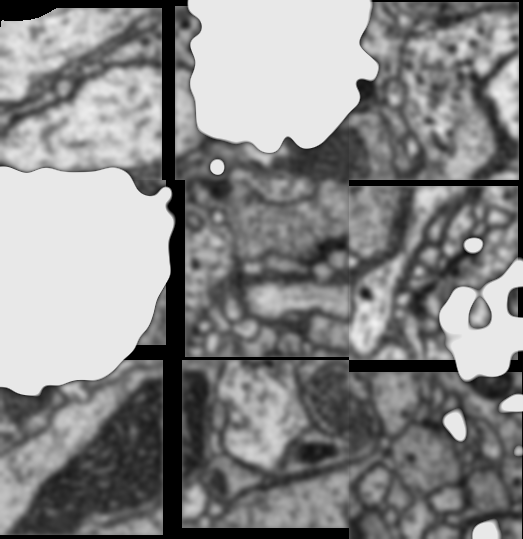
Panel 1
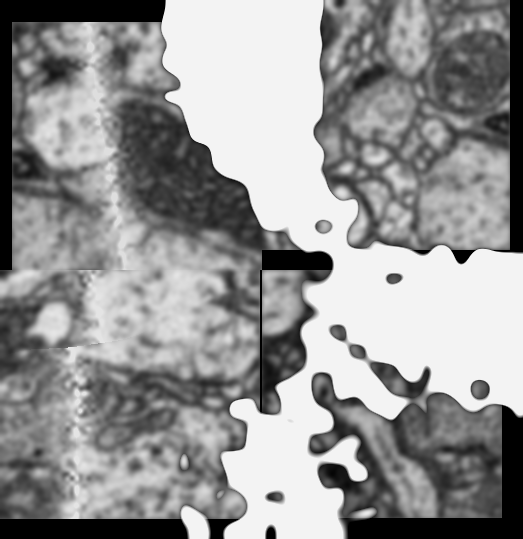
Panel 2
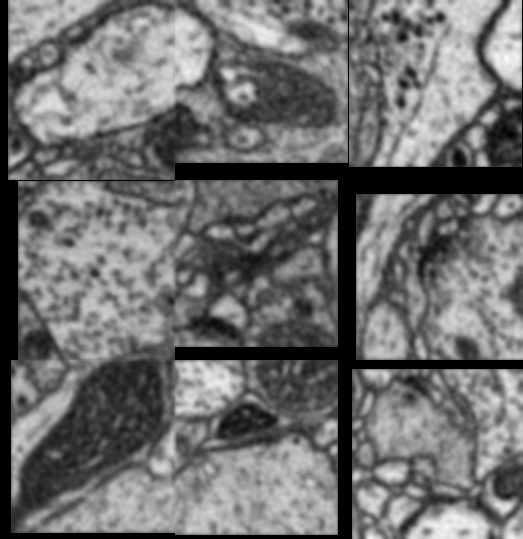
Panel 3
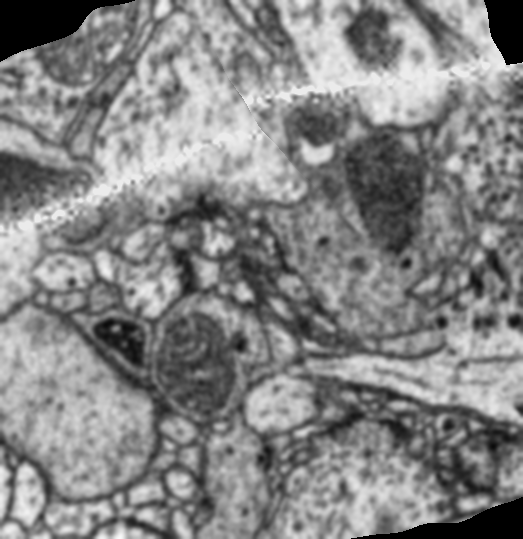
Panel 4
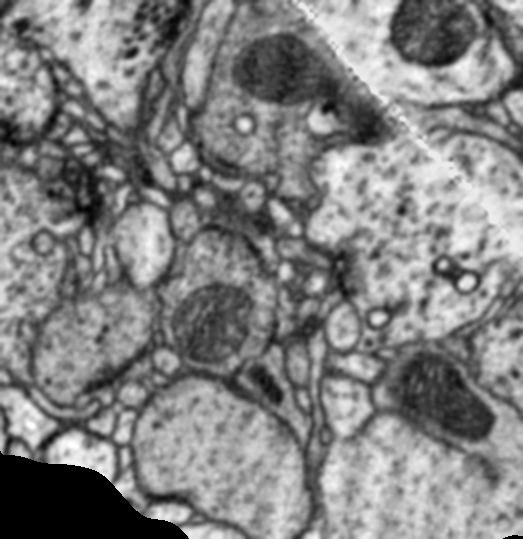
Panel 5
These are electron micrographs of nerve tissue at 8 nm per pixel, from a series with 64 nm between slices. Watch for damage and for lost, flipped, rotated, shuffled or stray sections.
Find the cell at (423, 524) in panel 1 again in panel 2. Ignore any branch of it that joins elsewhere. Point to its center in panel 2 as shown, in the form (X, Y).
(401, 177)

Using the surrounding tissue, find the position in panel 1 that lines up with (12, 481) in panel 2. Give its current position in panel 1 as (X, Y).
(289, 280)

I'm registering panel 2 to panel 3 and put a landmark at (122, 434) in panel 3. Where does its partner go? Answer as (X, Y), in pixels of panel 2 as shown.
(172, 188)

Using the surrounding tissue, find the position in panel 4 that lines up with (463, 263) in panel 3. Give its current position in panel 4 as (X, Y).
(385, 445)

